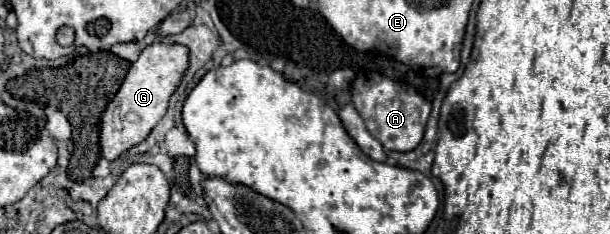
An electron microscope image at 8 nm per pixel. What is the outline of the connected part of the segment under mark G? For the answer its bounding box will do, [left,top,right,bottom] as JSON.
[99,43,189,161]

